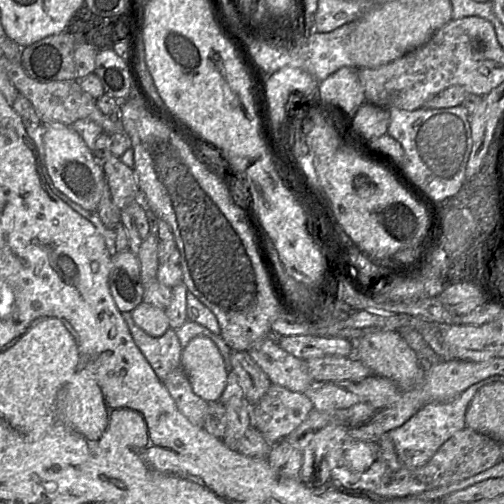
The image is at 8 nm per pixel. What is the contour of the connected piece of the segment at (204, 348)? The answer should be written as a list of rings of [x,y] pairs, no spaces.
[[[204,336],[193,338],[182,349],[181,368],[197,396],[208,403],[220,399],[226,387],[228,372],[212,339]]]

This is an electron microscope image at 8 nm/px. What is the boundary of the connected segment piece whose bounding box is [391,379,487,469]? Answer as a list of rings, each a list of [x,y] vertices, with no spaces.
[[[484,379],[449,401],[429,402],[402,425],[391,430],[391,439],[400,462],[407,469],[416,469],[427,463],[449,438],[466,427],[465,416],[468,405],[477,391],[486,384]]]

